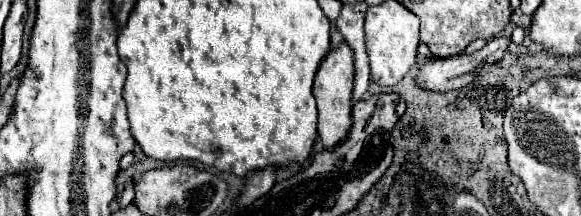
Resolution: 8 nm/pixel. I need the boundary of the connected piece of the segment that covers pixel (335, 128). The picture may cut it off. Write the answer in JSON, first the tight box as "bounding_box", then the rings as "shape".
{"bounding_box":[313,42,353,150],"shape":[[[343,42],[341,48],[337,50],[331,48],[331,52],[325,56],[325,60],[321,62],[315,74],[315,82],[313,82],[313,96],[319,108],[317,130],[319,130],[321,146],[325,150],[339,146],[347,138],[347,132],[351,130],[351,108],[353,108],[351,92],[353,92],[353,50]]]}

